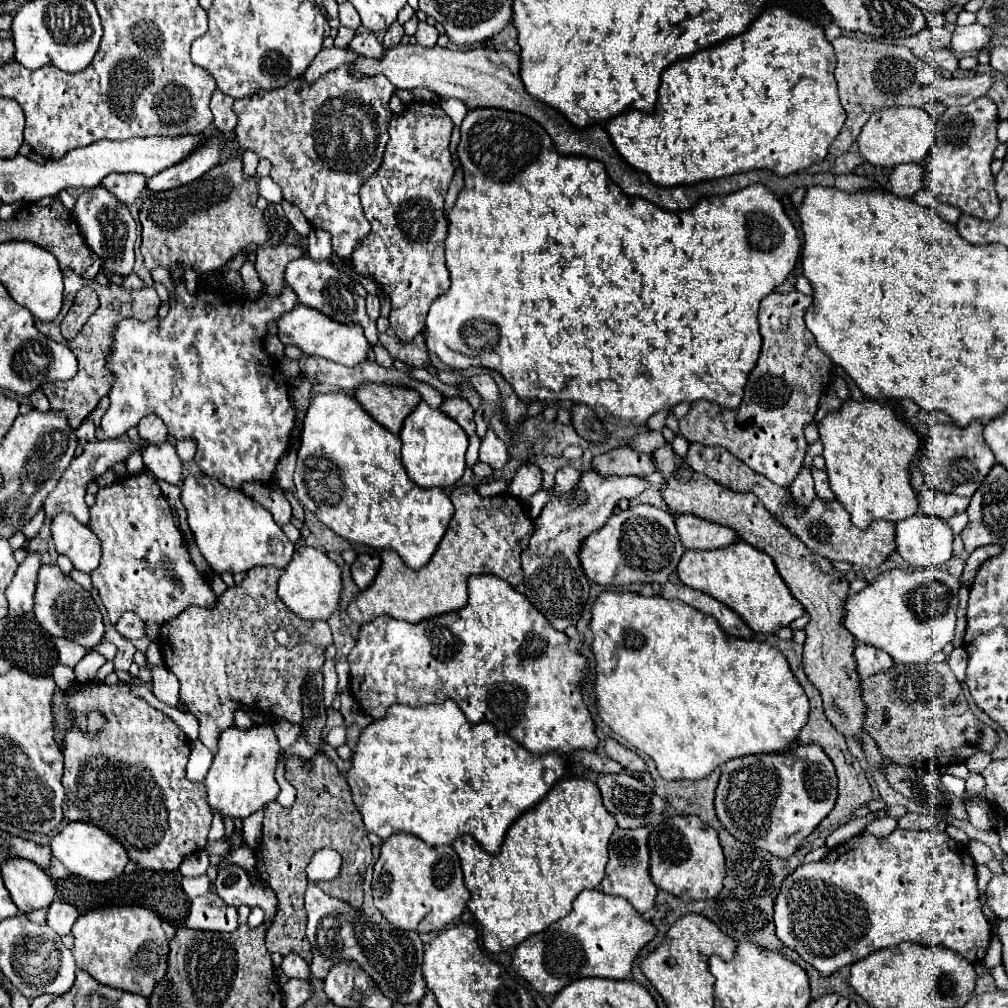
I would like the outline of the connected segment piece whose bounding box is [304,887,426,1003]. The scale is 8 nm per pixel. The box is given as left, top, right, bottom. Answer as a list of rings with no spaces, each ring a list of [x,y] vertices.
[[[318,887],[306,889],[306,911],[308,911],[308,941],[312,945],[312,963],[310,963],[310,979],[308,983],[322,981],[330,967],[340,961],[356,961],[380,987],[384,995],[392,1001],[400,1003],[420,1003],[426,993],[424,975],[420,971],[420,963],[424,957],[424,945],[416,931],[404,931],[392,927],[392,923],[372,923],[370,917],[362,911],[356,911],[348,903],[340,899],[332,899],[328,895],[312,893]]]

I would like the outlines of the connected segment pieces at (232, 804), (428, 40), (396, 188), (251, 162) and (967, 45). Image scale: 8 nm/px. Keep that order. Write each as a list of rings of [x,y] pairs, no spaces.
[[[228,727],[218,739],[218,751],[204,781],[208,789],[208,805],[212,809],[218,809],[224,817],[240,819],[256,813],[258,809],[264,809],[270,801],[276,799],[280,791],[274,779],[280,755],[280,743],[272,727]]]
[[[426,21],[418,23],[418,31],[416,31],[416,43],[422,47],[434,47],[438,41],[438,29]]]
[[[410,103],[402,113],[394,115],[390,121],[390,141],[384,151],[382,165],[368,177],[360,189],[360,199],[364,205],[364,215],[372,225],[368,237],[360,241],[360,247],[352,253],[352,265],[366,277],[372,277],[382,291],[390,297],[390,327],[402,341],[412,341],[424,331],[424,319],[432,301],[448,291],[450,275],[444,265],[444,239],[446,239],[446,217],[444,217],[444,197],[448,185],[454,177],[454,163],[450,155],[450,135],[452,121],[442,111],[430,103]]]
[[[246,151],[242,161],[244,161],[244,175],[252,177],[256,173],[256,167],[258,167],[258,157],[254,155],[254,151]]]
[[[980,23],[956,27],[952,33],[952,41],[948,49],[960,51],[960,53],[978,53],[994,45],[994,35]]]

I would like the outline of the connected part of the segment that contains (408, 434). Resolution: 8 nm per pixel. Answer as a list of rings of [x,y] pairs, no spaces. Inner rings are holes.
[[[420,403],[404,421],[400,431],[402,439],[402,463],[406,467],[408,477],[420,487],[450,487],[454,485],[466,469],[466,449],[468,435],[464,429],[448,419],[440,409],[432,409],[428,403]]]

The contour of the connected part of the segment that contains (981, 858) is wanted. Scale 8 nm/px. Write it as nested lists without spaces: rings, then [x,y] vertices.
[[[968,841],[968,847],[970,847],[970,853],[972,853],[976,865],[982,865],[982,863],[988,863],[994,859],[992,849],[980,841]]]

